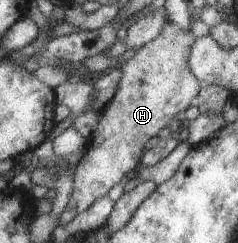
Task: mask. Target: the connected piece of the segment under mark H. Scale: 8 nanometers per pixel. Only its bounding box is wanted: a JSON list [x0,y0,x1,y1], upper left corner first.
[68,21,201,215]

